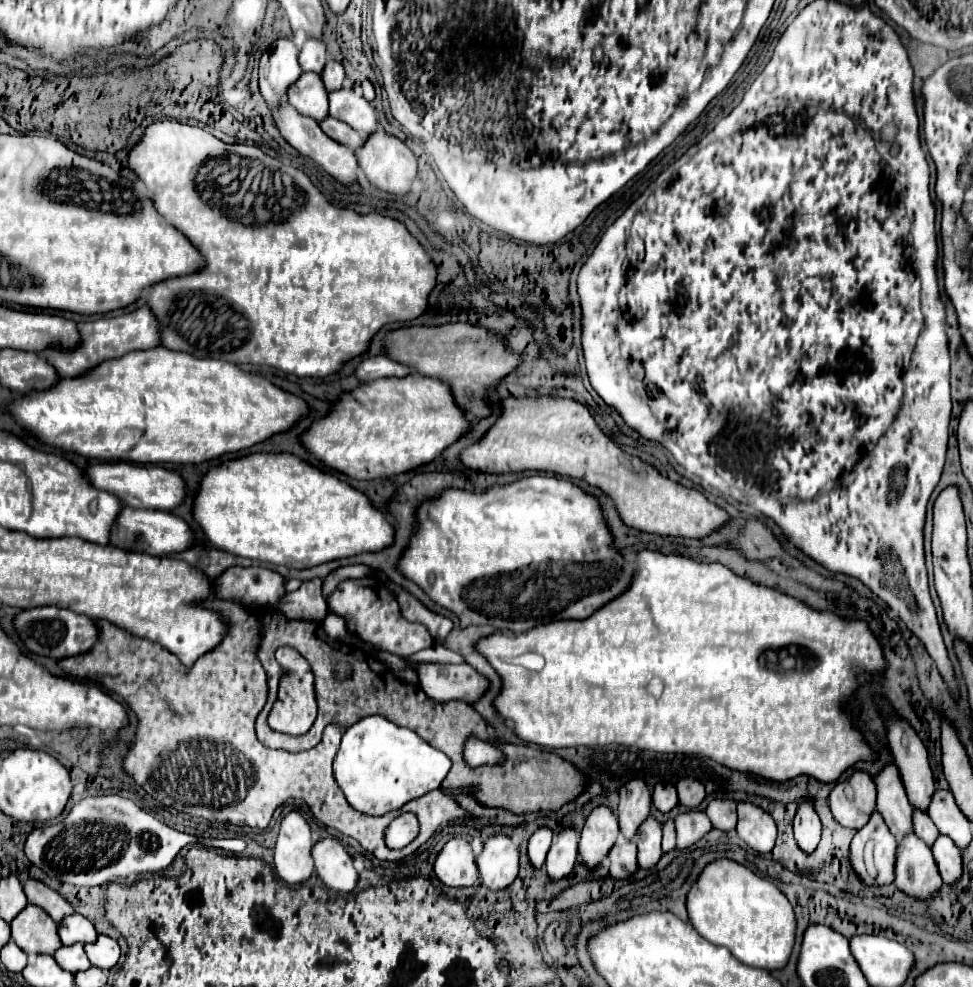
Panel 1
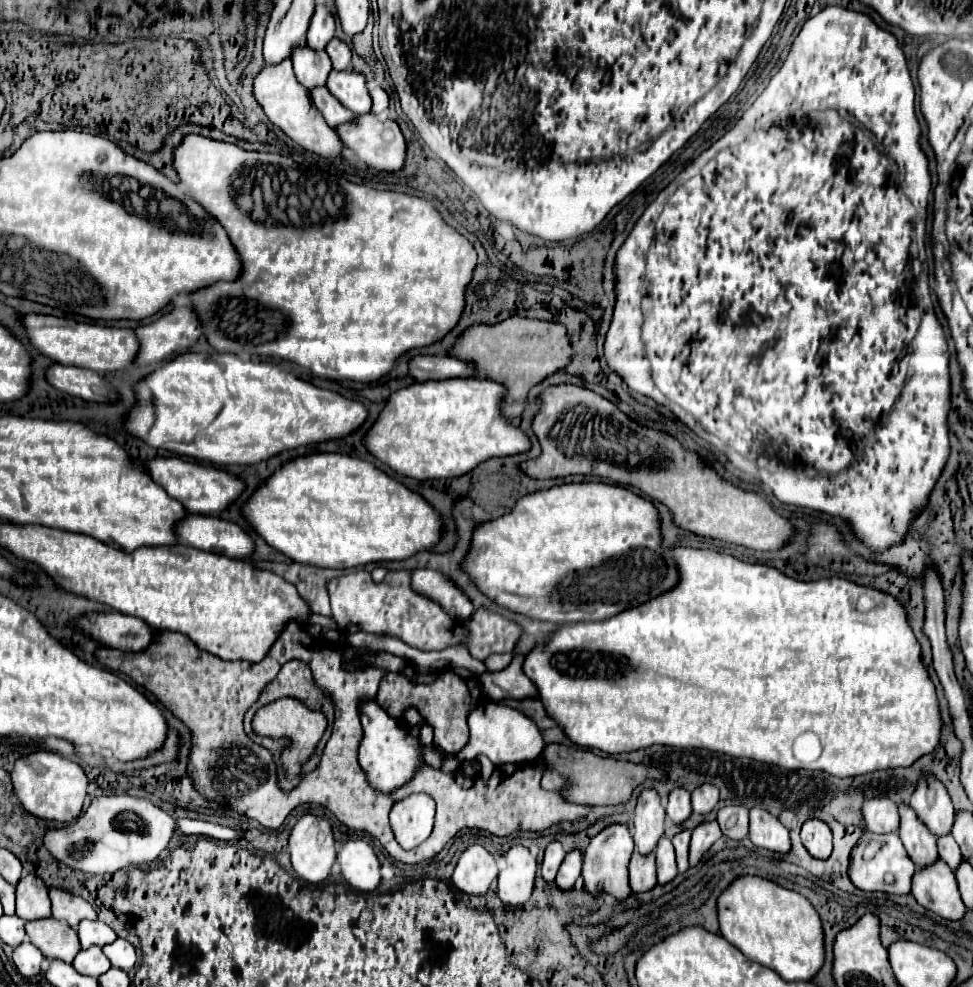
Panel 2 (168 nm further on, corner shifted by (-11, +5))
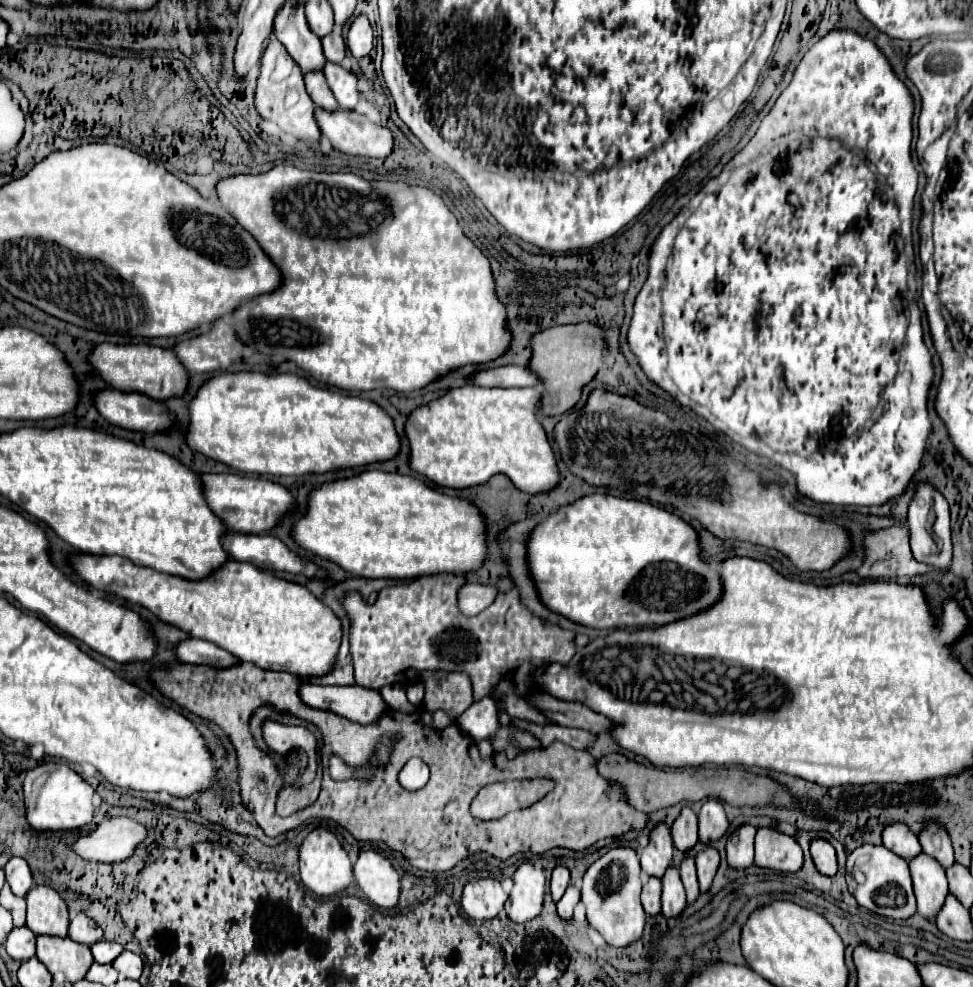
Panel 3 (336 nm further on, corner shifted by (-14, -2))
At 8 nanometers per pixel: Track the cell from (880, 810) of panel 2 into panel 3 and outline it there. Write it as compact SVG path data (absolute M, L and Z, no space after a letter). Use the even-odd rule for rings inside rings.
M894 823L884 829L884 847L888 847L892 853L900 855L902 859L910 861L922 853L918 837L904 825L904 823Z

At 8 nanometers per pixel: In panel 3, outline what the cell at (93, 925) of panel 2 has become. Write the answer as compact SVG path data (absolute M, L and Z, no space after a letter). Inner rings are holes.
M98 941L94 945L90 945L92 949L92 955L94 955L94 961L96 963L112 963L120 953L122 953L122 945L118 943L112 943L112 941Z

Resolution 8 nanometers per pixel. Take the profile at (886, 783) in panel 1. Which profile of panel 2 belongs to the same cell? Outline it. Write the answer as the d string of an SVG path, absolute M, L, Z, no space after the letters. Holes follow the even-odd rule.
M899 806L901 814L901 826L899 826L899 836L903 840L903 846L909 854L909 858L915 862L917 868L931 864L937 860L937 846L933 834L929 834L929 828L913 814L913 808Z

